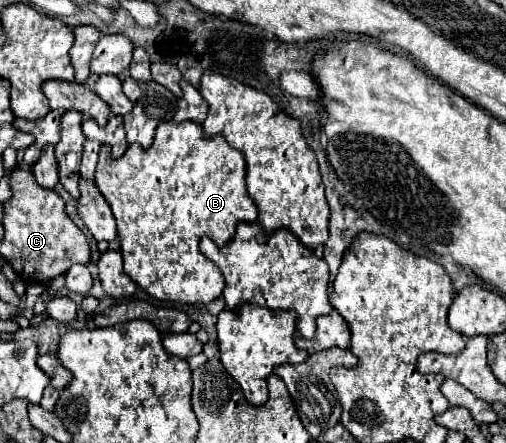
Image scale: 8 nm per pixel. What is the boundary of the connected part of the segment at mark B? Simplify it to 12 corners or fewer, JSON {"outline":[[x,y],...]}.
{"outline":[[193,121],[157,127],[95,185],[151,297],[223,293],[199,241],[257,219],[245,157]]}

